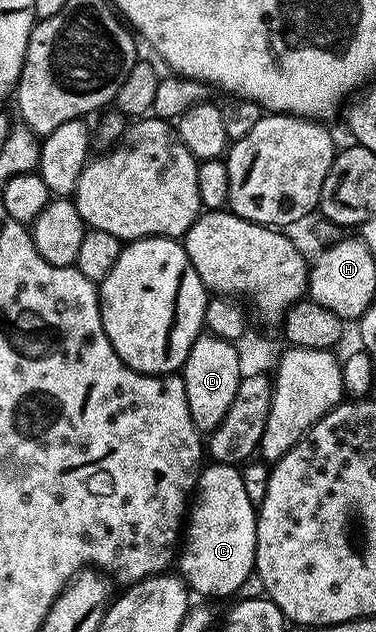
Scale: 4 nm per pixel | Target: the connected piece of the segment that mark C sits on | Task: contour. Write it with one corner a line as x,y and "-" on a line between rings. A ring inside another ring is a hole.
207,464
198,474
196,492
193,494
192,504
188,509
188,520
184,525
184,540
176,557
176,569
182,580
195,594
203,593
206,597
237,594
241,584
248,579
250,573
255,572
257,526
256,507
248,499
248,491
244,491
241,468
237,465

